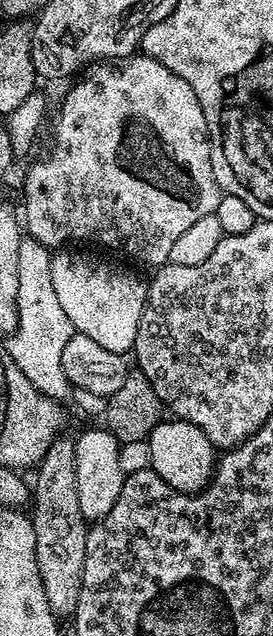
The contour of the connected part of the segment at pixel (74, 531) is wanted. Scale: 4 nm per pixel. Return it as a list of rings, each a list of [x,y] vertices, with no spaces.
[[[60,438],[34,469],[33,507],[29,515],[35,525],[35,553],[45,598],[57,618],[74,617],[77,598],[81,598],[81,574],[85,566],[85,542],[89,521],[81,514],[77,499],[75,440]]]

